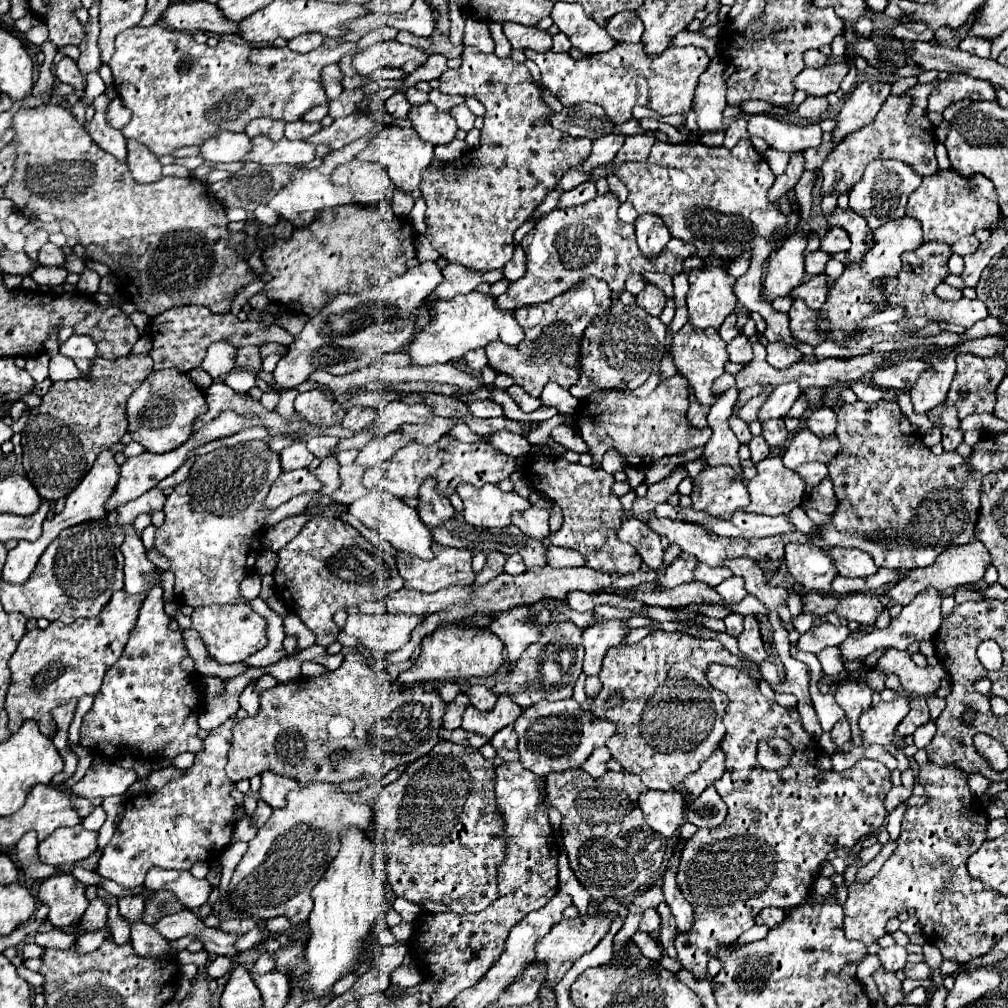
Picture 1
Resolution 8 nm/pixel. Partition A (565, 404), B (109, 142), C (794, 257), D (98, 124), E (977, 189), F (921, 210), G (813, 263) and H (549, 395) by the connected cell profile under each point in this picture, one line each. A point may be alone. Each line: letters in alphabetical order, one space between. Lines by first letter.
A H
B D
C
E F
G

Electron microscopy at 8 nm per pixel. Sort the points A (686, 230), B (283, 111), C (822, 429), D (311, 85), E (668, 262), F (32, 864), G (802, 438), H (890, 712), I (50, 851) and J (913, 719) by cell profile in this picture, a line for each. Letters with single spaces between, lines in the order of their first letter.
A
B D
C
E
F
G
H
I
J

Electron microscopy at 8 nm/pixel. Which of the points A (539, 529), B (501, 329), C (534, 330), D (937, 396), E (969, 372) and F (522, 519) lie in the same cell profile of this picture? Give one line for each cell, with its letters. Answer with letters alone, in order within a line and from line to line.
A F
B
C
D
E

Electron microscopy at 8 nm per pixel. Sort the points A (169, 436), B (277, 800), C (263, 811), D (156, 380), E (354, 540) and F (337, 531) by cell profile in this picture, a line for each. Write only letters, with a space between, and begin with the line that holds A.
A D
B
C
E F

